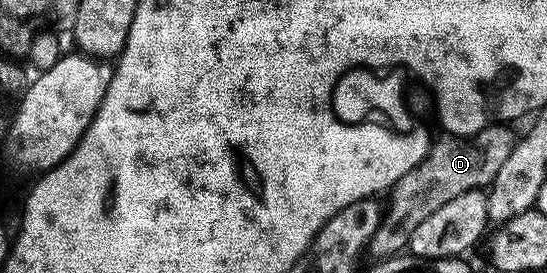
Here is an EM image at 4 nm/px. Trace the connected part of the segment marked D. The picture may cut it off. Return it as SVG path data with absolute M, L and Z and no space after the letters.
M507 122L489 123L476 135L467 137L443 137L431 144L428 156L417 167L410 169L410 173L396 182L394 194L398 197L396 208L387 212L381 227L376 231L375 242L380 243L380 255L391 257L399 255L408 246L408 237L412 230L430 213L442 209L454 197L462 197L462 193L470 193L491 187L494 177L498 177L498 169L510 158L516 148L517 132L511 131Z

